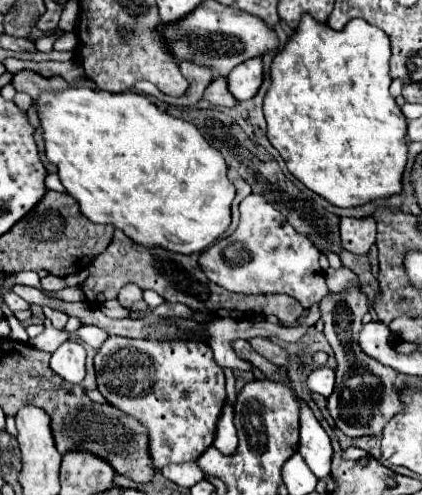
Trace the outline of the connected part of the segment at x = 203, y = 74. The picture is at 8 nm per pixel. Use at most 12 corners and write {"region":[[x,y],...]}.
{"region":[[191,61],[181,63],[181,73],[189,79],[183,97],[165,97],[171,105],[197,105],[207,85],[217,79],[209,67]]}

